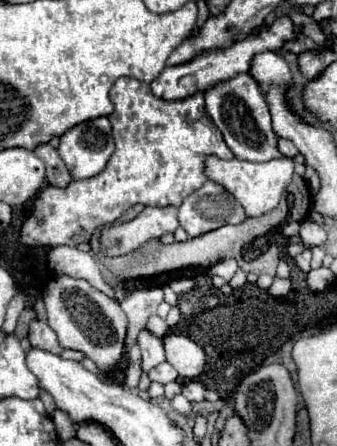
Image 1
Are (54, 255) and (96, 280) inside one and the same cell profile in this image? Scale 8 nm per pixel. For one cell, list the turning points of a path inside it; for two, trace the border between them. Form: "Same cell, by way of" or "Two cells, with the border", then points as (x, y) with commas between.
Same cell, by way of (75, 265)

